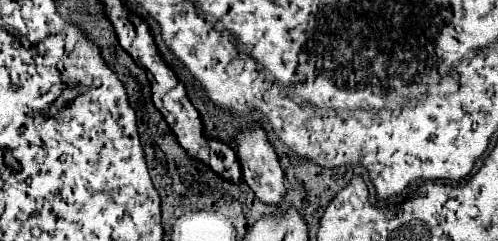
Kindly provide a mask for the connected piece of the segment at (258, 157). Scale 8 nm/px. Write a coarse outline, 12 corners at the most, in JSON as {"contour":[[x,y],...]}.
{"contour":[[236,133],[244,181],[262,203],[280,205],[284,171],[266,133]]}

